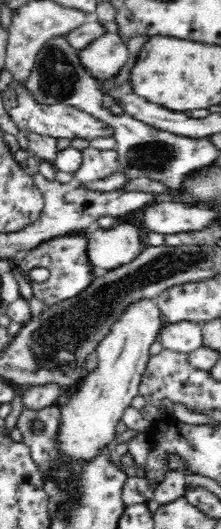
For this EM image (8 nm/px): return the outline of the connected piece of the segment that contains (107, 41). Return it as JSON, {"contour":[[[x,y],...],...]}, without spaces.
{"contour":[[[106,33],[77,52],[80,65],[95,79],[113,78],[128,61],[127,43],[118,34]]]}

